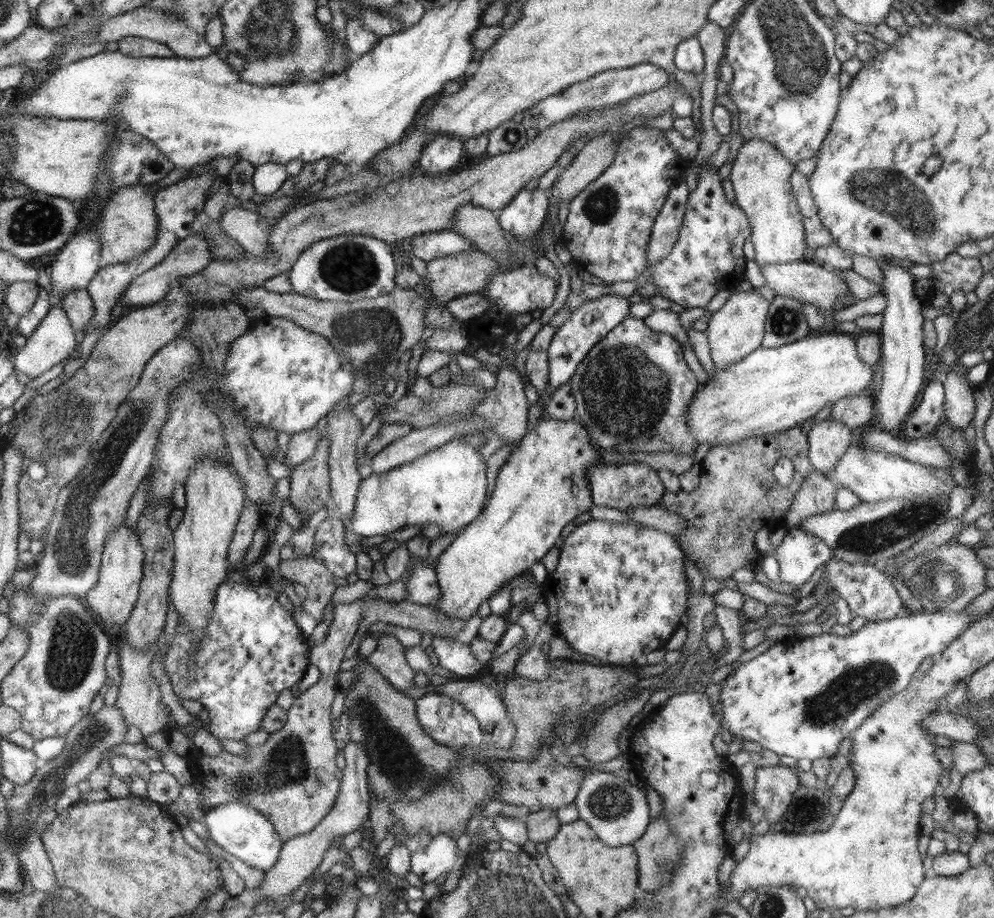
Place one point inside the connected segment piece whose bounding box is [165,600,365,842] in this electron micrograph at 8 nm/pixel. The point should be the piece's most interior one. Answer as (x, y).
(293, 779)

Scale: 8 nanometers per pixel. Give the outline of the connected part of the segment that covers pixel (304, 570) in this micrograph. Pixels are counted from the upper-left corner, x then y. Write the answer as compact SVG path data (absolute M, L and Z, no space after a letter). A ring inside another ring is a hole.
M311 557L282 559L278 573L286 582L294 581L306 587L307 597L303 600L303 609L314 617L317 624L321 622L324 609L338 586L336 577Z

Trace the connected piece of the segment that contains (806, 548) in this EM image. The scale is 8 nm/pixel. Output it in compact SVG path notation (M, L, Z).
M792 528L778 546L775 557L781 582L800 588L816 568L833 557L833 550L818 536Z

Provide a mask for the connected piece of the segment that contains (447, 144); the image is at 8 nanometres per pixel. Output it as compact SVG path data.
M434 135L424 146L418 168L432 178L449 173L466 155L465 143L458 137Z

